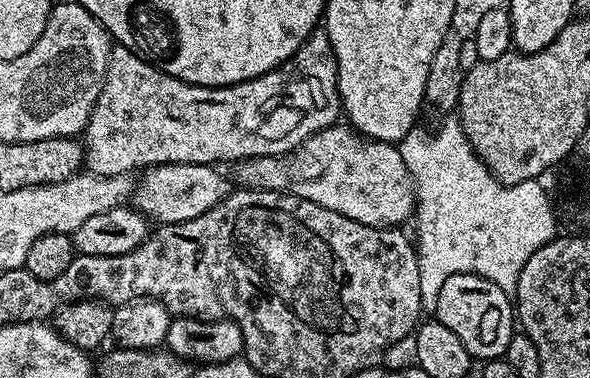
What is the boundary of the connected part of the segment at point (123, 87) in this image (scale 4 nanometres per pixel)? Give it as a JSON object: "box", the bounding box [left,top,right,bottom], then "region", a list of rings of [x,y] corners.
{"box":[82,30,342,176],"region":[[[322,30],[312,32],[306,42],[297,50],[295,56],[291,56],[285,64],[280,64],[274,70],[262,74],[253,80],[247,80],[241,84],[231,84],[225,88],[203,88],[197,84],[187,84],[170,74],[166,74],[160,68],[143,60],[137,52],[119,46],[113,47],[110,54],[110,62],[106,70],[106,78],[102,86],[102,94],[98,94],[98,102],[94,102],[94,110],[88,119],[88,125],[82,133],[84,145],[83,167],[93,176],[127,176],[137,170],[151,168],[154,164],[210,164],[213,166],[224,166],[227,160],[239,162],[248,160],[252,156],[281,156],[295,150],[301,142],[309,140],[316,132],[324,128],[331,128],[341,119],[342,109],[340,107],[340,91],[336,88],[336,59],[334,50],[330,46],[330,38]]]}

